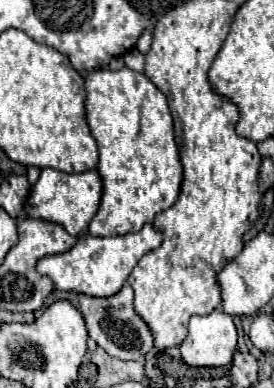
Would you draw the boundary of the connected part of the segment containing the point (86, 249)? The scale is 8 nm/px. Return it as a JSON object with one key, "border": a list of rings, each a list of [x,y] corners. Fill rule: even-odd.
{"border":[[[144,225],[140,233],[132,235],[118,235],[118,237],[94,237],[90,233],[84,233],[78,237],[72,249],[42,257],[36,265],[36,271],[40,275],[46,275],[52,279],[54,289],[60,291],[72,291],[72,293],[84,293],[90,297],[112,297],[124,281],[128,279],[134,265],[140,261],[142,255],[146,255],[152,249],[158,249],[162,243],[162,235],[154,231],[152,225]]]}

